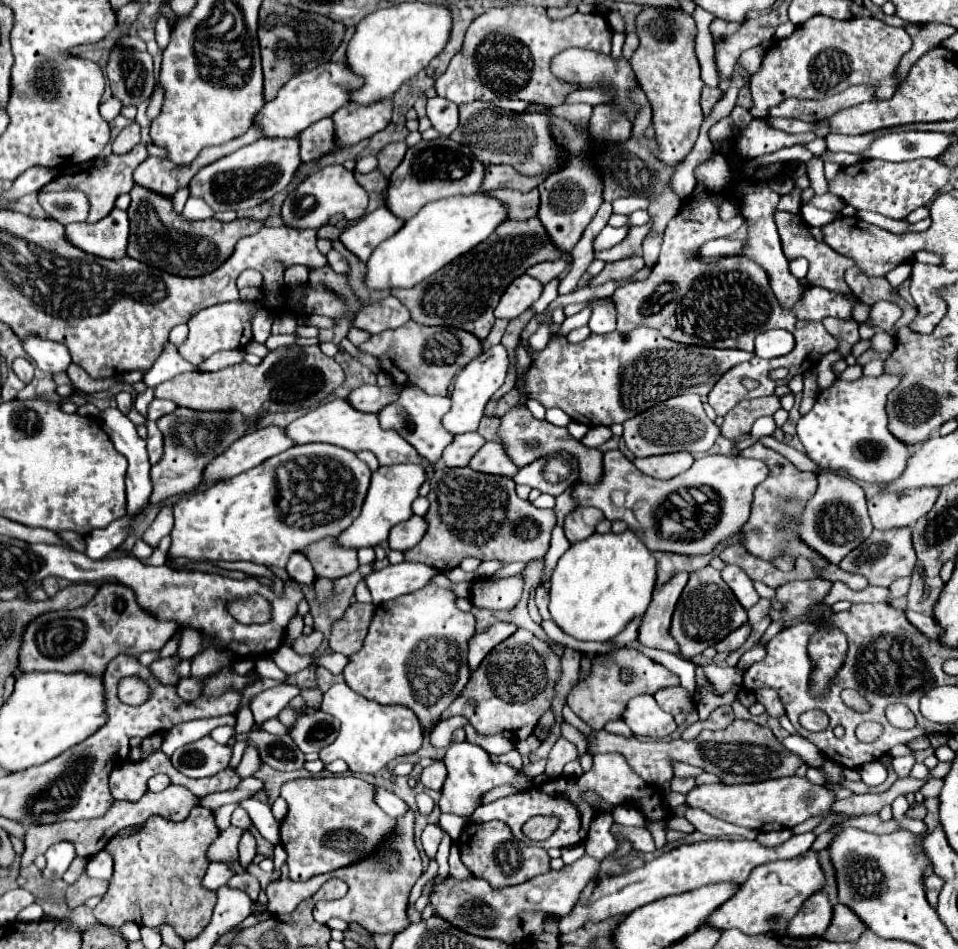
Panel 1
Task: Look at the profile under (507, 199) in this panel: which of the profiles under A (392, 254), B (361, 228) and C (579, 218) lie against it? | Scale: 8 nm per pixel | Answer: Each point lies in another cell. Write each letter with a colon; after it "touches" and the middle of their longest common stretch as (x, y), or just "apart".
A: touches (499, 202)
B: apart
C: touches (539, 200)

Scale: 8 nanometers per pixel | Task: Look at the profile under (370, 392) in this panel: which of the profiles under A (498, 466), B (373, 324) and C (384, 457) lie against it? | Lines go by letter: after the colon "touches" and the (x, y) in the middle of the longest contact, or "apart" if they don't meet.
A: apart
B: apart
C: touches (358, 410)

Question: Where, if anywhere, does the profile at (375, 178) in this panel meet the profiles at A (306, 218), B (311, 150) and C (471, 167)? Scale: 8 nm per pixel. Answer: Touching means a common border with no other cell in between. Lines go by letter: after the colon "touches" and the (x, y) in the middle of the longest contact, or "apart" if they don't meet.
A: touches (363, 188)
B: apart
C: touches (386, 191)

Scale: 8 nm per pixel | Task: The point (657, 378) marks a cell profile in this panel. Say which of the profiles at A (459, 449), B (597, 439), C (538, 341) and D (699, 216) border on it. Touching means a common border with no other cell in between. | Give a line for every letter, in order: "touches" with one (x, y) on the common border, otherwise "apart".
A: apart
B: touches (599, 424)
C: touches (540, 350)
D: touches (669, 338)

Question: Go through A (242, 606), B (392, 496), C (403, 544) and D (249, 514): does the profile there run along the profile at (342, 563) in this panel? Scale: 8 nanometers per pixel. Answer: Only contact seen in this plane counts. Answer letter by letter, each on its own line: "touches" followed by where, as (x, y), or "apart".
A: apart
B: touches (342, 546)
C: apart
D: touches (318, 540)

